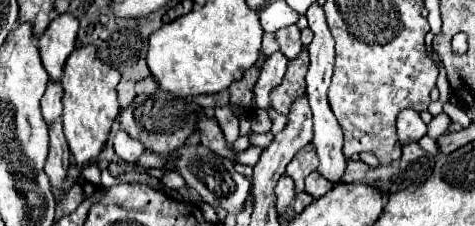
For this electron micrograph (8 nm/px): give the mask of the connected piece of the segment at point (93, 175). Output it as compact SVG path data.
M89 164L89 166L83 170L83 178L85 178L87 182L93 182L97 188L103 188L99 174L101 174L101 170L99 170L97 164Z

